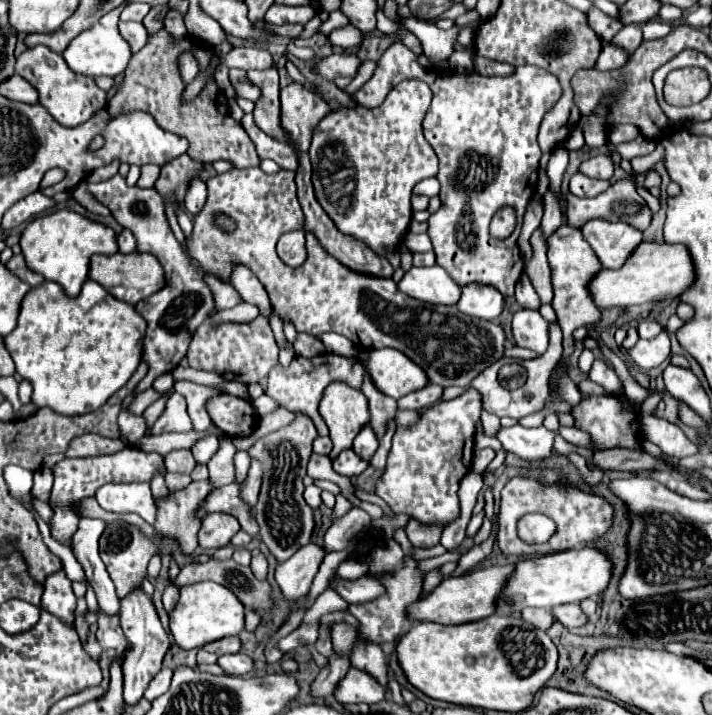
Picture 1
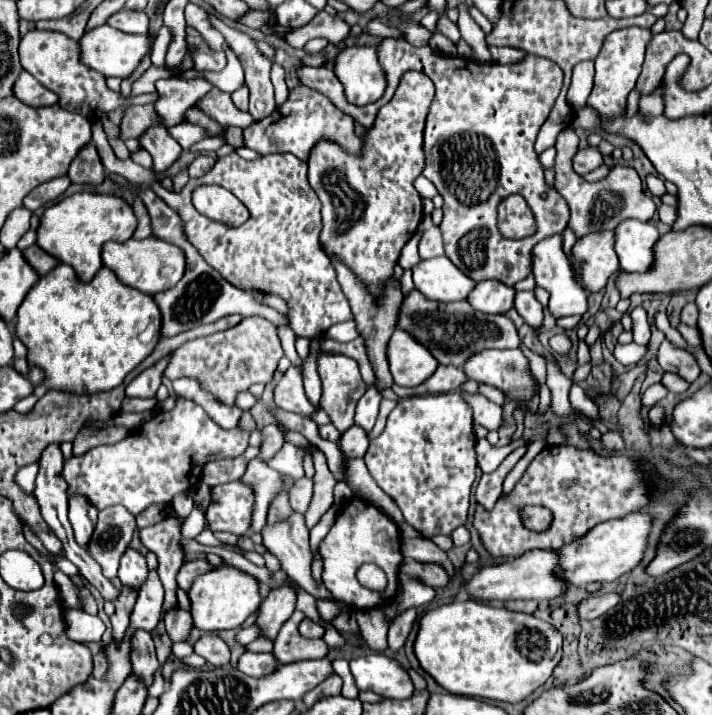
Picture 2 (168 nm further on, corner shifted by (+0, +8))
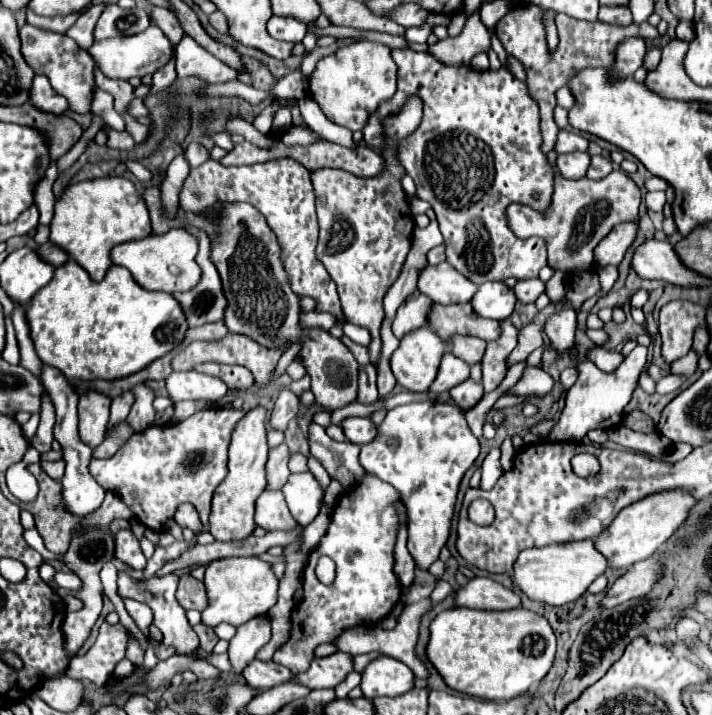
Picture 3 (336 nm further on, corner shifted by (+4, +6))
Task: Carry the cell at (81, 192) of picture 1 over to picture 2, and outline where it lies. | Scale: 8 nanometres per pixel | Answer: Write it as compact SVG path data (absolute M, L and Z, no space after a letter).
M90 143L90 147L84 147L78 153L78 159L70 165L68 177L72 183L88 183L88 185L100 185L104 181L104 167L100 161L100 155L96 147Z

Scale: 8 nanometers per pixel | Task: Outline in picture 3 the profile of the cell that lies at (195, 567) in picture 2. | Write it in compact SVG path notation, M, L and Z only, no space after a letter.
M184 573L184 575L180 577L178 591L176 591L176 599L178 599L178 603L180 603L186 611L188 611L188 609L204 611L208 606L204 583L194 579L194 577L188 575L188 573Z

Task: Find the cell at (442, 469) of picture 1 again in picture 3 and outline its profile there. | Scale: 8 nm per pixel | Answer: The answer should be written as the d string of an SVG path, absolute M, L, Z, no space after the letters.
M436 401L390 409L378 427L376 439L362 445L360 465L402 493L408 509L408 551L418 569L430 569L446 545L460 479L478 455L480 443L460 409Z

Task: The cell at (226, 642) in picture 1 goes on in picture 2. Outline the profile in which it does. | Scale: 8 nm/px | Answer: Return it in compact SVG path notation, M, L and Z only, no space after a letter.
M204 635L194 643L194 651L202 655L210 665L226 665L230 663L230 647L218 635Z

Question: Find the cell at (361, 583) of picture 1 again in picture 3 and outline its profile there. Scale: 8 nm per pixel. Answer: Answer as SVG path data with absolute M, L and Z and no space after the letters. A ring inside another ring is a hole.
M364 473L364 477L360 479L360 485L356 485L354 489L342 495L342 499L332 509L326 535L322 537L320 545L312 551L308 559L308 565L304 569L304 581L302 581L304 599L298 601L292 611L290 637L282 647L276 649L272 657L274 663L288 667L294 675L304 673L310 667L310 661L314 659L314 649L318 645L336 641L346 629L352 629L358 625L374 625L394 609L394 605L400 601L400 591L402 591L402 585L398 585L398 577L394 573L394 545L400 529L400 517L396 509L398 501L400 501L400 493L390 483L380 481L372 473ZM322 555L328 555L336 563L336 579L332 585L322 585L314 573L316 563Z

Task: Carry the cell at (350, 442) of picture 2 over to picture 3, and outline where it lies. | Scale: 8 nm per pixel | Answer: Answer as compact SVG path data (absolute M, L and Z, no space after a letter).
M348 417L342 421L342 429L352 443L364 445L376 437L378 425L370 417Z

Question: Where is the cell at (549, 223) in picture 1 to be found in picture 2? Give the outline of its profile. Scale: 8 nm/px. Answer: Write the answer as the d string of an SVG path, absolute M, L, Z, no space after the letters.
M548 235L540 243L536 243L532 249L532 261L534 261L532 271L536 277L536 285L550 291L548 311L554 317L564 317L564 315L588 311L588 301L586 301L588 295L582 291L582 287L578 287L578 283L574 279L574 271L570 267L570 261L568 261L566 253L562 251L562 235Z

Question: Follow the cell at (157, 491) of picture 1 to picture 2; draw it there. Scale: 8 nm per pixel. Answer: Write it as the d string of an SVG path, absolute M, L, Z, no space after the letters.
M182 492L173 498L171 505L180 517L187 518L194 507L194 502L190 493Z

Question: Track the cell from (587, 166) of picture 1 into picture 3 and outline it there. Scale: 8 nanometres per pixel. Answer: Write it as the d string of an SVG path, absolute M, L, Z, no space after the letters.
M580 151L558 155L556 159L556 169L564 179L582 179L586 175L588 165L590 165L590 155Z

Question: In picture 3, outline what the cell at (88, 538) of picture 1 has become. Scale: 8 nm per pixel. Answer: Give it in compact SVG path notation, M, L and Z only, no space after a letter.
M42 365L40 379L42 379L52 403L54 403L54 409L56 409L54 439L62 445L62 459L66 461L66 475L62 479L66 505L76 515L88 515L102 505L106 491L96 483L96 479L88 471L88 465L90 465L90 459L92 459L92 449L86 443L82 443L82 439L78 435L78 411L76 411L78 393L74 391L74 385L58 369L54 369L50 365Z

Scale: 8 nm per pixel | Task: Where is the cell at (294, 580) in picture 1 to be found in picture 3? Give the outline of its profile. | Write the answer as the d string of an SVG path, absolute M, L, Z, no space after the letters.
M258 615L238 627L236 635L230 639L228 657L234 677L242 677L244 667L254 659L260 647L264 647L272 637L268 615Z

